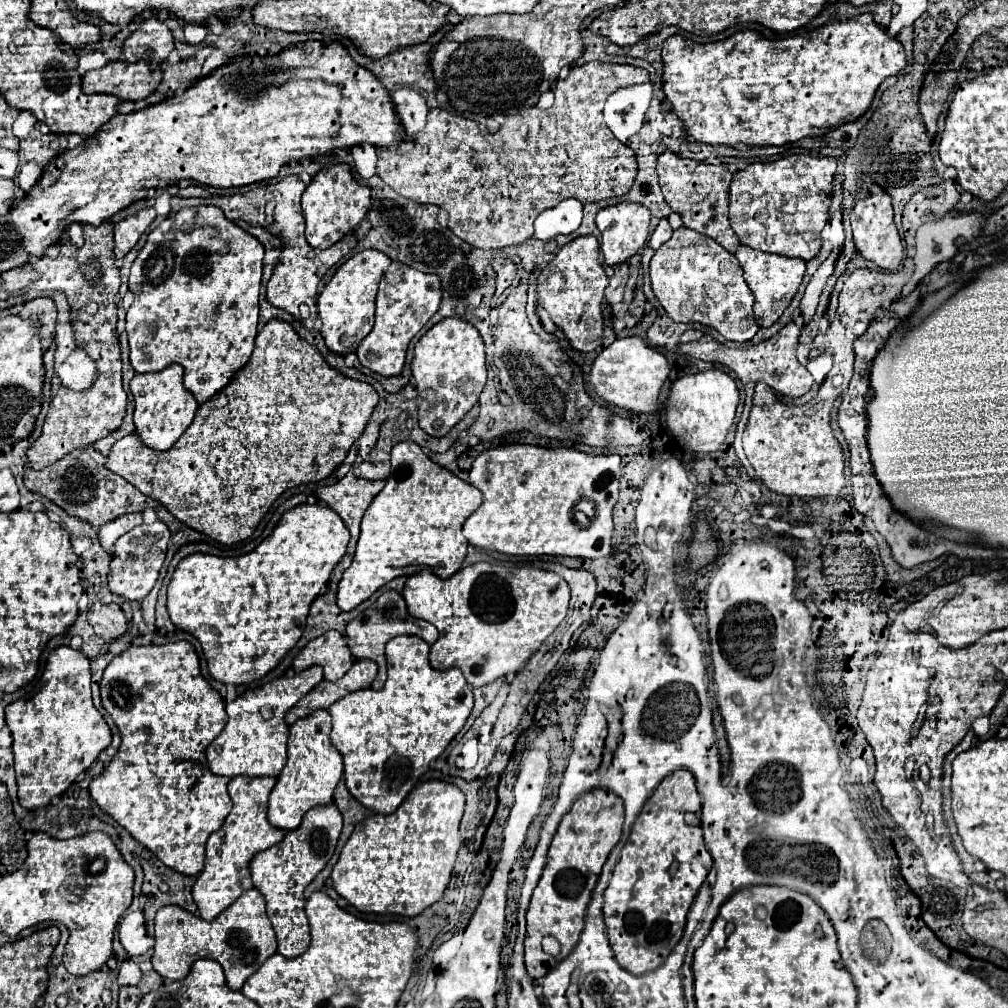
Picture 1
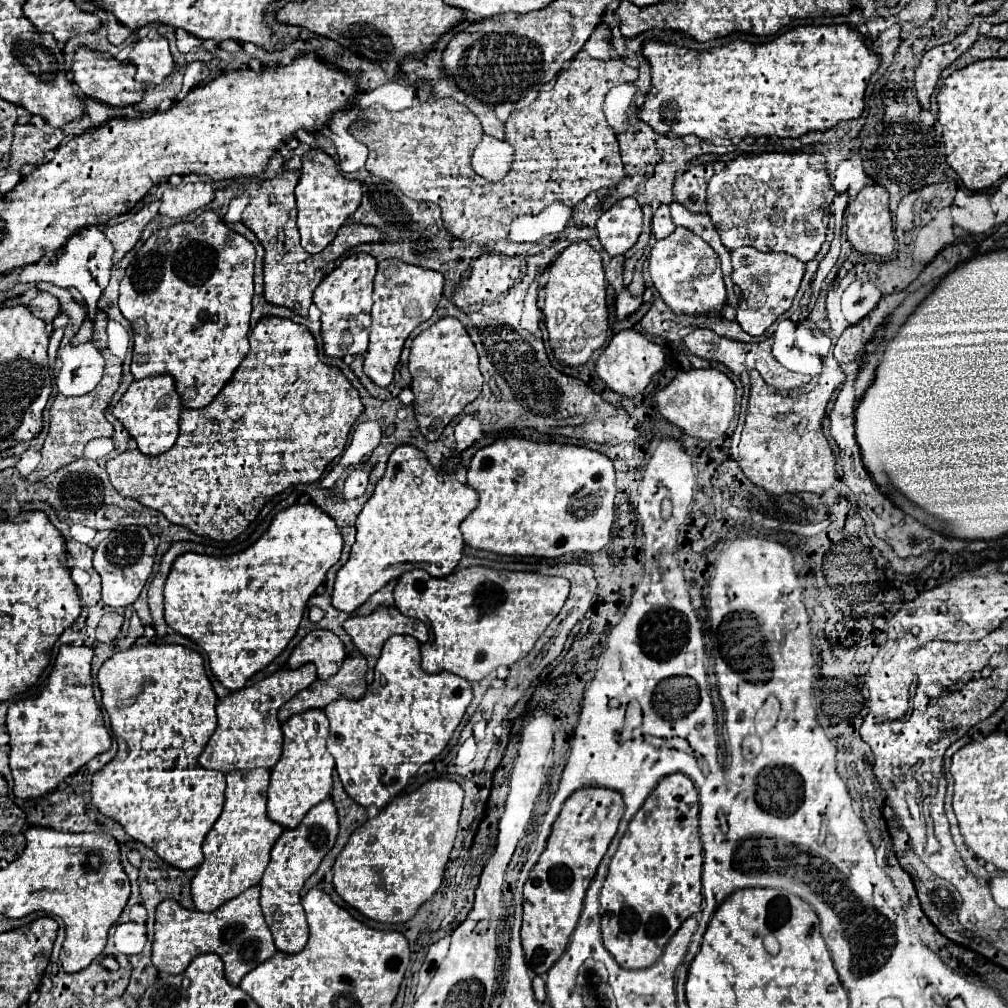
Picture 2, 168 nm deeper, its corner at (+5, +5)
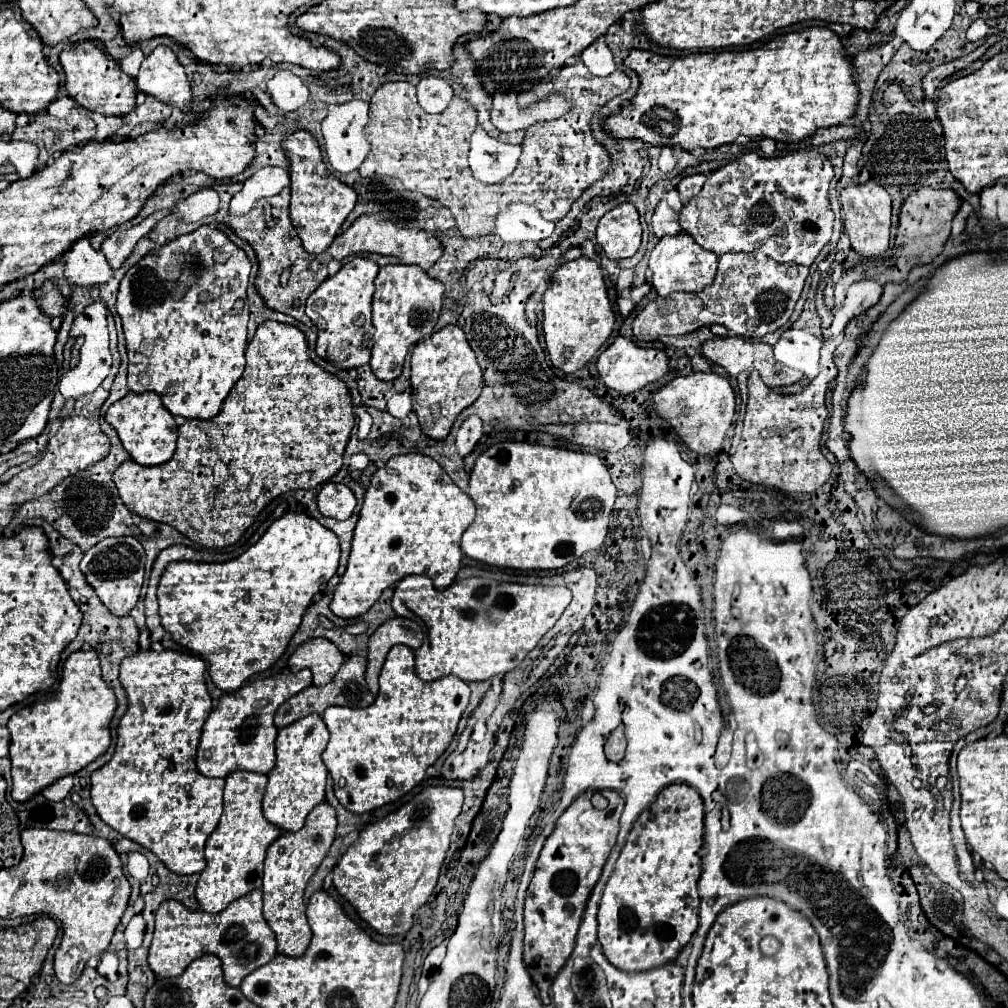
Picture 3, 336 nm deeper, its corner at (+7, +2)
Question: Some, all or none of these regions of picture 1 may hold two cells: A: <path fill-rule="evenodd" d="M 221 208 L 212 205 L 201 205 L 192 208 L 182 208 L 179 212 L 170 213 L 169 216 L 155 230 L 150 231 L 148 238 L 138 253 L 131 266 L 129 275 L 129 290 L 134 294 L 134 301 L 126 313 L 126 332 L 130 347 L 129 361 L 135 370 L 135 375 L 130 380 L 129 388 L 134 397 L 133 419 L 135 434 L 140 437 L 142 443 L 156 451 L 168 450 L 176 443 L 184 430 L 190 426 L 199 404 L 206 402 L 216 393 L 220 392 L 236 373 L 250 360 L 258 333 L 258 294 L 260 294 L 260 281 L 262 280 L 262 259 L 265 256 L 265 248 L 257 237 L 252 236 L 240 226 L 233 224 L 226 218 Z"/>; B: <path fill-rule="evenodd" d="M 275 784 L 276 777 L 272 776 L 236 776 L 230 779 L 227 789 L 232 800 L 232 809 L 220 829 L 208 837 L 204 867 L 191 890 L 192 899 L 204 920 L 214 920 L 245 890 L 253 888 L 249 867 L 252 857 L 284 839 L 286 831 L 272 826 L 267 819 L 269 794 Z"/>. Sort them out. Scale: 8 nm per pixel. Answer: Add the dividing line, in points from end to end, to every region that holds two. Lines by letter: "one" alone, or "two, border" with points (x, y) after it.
A: two, border (135, 373), (157, 371), (169, 363), (176, 362), (183, 369), (183, 385), (199, 403)
B: one

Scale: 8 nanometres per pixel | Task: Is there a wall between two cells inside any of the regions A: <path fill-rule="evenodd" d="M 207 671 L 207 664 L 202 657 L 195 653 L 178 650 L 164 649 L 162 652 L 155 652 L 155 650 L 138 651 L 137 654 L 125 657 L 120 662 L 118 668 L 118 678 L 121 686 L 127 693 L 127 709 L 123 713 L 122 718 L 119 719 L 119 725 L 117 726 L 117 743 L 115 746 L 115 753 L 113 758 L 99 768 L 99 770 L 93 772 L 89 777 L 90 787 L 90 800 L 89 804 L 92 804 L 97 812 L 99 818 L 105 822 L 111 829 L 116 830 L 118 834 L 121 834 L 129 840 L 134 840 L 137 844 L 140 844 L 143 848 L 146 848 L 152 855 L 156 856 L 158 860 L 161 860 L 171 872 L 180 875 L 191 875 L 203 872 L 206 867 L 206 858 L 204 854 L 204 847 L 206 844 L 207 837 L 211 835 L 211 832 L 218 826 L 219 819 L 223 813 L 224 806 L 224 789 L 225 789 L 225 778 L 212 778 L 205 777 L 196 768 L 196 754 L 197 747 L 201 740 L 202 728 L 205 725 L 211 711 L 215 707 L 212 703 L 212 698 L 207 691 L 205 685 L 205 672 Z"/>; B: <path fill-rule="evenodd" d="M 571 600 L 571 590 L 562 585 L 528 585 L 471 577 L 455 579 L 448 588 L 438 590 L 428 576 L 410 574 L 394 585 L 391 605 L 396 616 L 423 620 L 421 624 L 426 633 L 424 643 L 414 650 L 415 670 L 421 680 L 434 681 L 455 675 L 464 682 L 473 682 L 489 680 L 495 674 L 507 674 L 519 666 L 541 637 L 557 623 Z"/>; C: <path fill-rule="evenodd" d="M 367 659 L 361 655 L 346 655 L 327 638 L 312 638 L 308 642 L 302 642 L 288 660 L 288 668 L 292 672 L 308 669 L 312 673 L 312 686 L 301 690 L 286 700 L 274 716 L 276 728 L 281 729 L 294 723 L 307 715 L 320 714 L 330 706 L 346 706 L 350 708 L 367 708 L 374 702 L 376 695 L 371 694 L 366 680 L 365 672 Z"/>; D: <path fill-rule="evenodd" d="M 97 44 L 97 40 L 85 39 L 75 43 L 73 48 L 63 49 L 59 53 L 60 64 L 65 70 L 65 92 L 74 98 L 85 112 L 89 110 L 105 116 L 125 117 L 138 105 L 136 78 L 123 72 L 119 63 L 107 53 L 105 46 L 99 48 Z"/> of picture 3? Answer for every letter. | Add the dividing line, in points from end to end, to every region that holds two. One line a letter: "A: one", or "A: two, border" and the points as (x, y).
A: one
B: one
C: two, border (346, 657), (330, 681), (319, 686), (312, 685)
D: one

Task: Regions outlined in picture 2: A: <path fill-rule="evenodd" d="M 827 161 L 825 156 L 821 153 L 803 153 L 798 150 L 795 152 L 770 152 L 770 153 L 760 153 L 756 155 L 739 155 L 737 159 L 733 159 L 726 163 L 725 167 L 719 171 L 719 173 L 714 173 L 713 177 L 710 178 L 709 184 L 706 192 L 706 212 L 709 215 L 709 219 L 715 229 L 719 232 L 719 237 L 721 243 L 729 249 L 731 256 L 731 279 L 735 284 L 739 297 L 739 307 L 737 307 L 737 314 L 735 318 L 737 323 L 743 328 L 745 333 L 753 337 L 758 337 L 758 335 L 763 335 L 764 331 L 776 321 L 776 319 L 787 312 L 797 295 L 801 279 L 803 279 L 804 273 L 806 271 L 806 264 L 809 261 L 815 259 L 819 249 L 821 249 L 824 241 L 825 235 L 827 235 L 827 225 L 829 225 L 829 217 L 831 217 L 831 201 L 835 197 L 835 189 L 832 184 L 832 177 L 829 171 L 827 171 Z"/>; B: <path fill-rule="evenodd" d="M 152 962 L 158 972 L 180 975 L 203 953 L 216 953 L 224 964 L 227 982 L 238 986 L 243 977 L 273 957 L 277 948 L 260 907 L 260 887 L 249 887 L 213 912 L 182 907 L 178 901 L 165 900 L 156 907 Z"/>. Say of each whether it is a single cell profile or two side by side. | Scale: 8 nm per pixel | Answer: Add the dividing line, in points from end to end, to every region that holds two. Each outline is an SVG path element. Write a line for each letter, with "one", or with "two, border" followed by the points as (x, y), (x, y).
A: two, border (730, 252), (740, 246), (753, 246), (763, 251), (786, 253), (806, 263)
B: one

